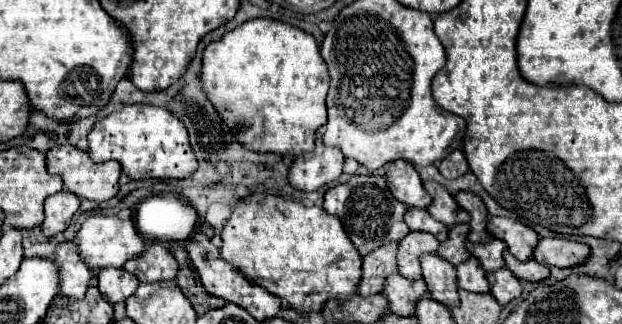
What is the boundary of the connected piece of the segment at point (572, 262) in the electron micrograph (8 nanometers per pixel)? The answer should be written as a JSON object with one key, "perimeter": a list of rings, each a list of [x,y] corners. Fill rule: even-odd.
{"perimeter":[[[553,237],[539,239],[533,251],[533,259],[537,263],[553,265],[553,267],[575,267],[583,263],[587,257],[589,257],[589,245],[567,239],[553,239]]]}

